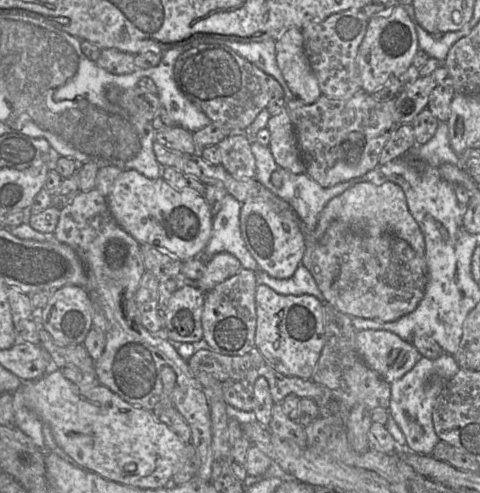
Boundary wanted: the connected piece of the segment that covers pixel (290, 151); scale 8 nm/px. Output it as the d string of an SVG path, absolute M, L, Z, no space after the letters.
M287 108L272 115L266 128L270 132L269 149L275 162L293 174L305 173Z

